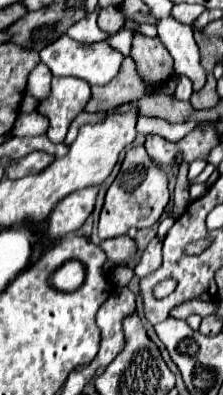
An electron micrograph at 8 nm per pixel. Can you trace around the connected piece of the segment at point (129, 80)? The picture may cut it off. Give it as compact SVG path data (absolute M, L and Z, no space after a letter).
M127 56L123 60L123 66L121 66L121 72L117 74L117 78L113 78L105 86L93 86L91 90L93 90L93 96L85 108L87 112L111 110L123 102L139 100L149 94L149 86L145 86L141 82L141 76L137 74L137 68L135 68L135 62L131 56Z

